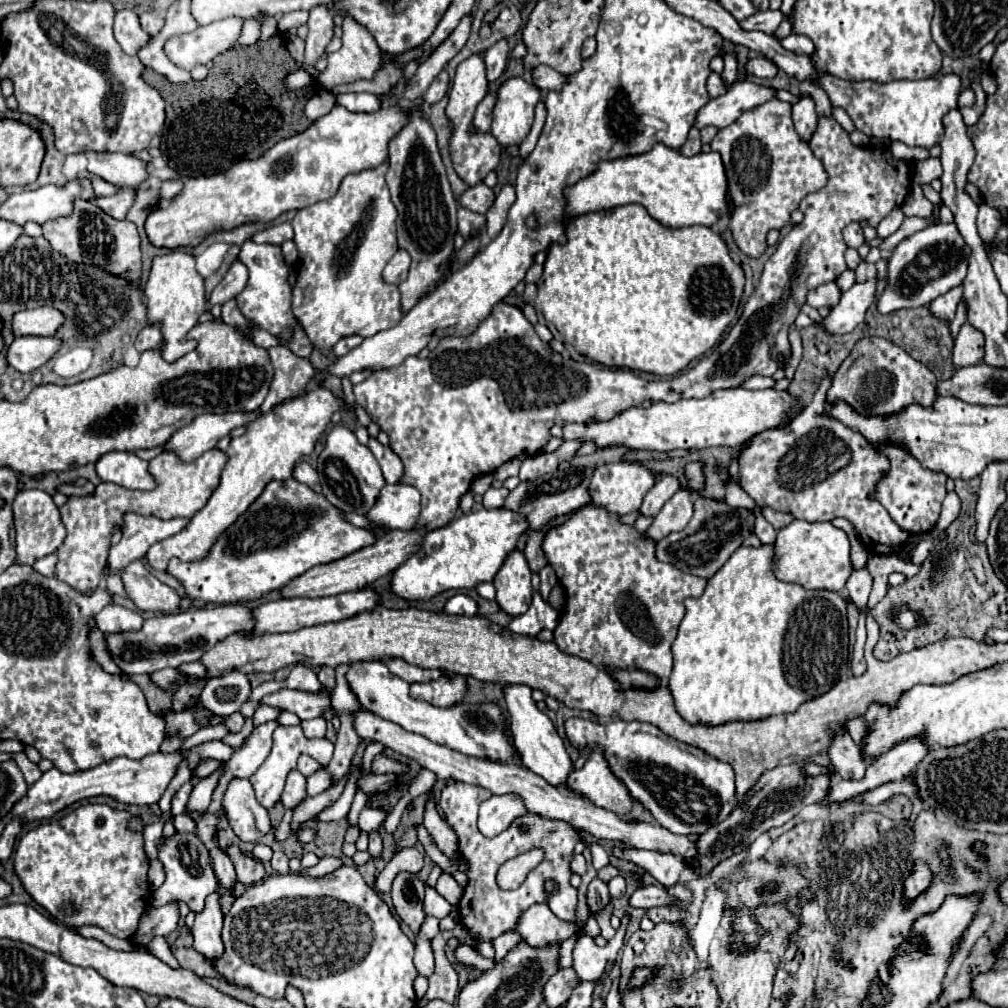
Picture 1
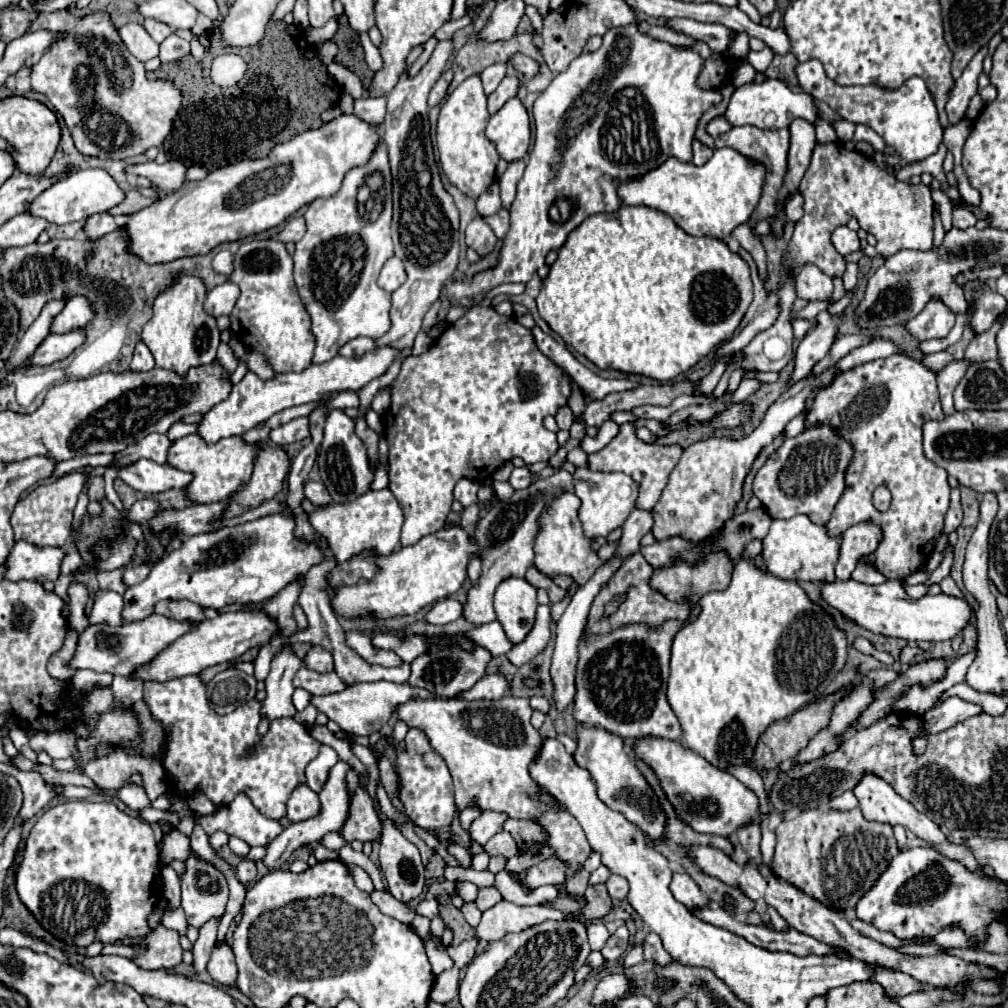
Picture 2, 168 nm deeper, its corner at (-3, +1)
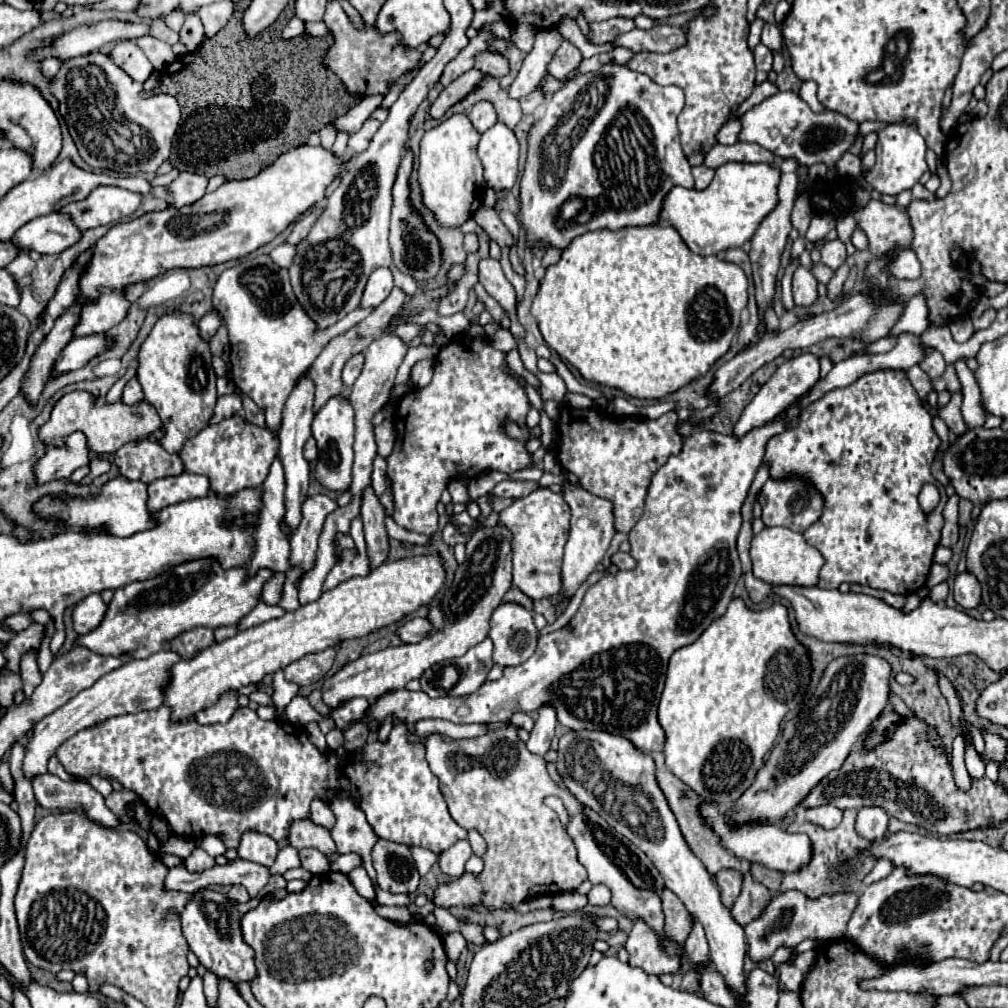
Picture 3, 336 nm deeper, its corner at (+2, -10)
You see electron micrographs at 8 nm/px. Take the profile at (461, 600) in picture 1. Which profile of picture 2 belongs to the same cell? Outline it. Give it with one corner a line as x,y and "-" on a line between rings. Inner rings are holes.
446,598
446,600
440,600
432,606
432,610
426,614
426,622
430,622
430,624
448,624
448,622
458,620
460,616
462,616
462,602

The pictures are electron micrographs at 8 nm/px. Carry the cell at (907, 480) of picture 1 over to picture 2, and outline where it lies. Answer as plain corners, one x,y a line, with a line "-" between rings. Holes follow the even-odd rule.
904,354
872,360
842,372
828,388
818,392
806,412
806,428
828,424
854,448
852,464
848,464
844,478
846,488
826,530
830,536
840,536
852,524
880,524
882,540
878,548
868,556
860,556
858,562
876,568
888,580
906,580
918,572
928,562
942,534
944,516
950,506
948,474
922,452
922,424
942,418
936,374
-
878,486
886,486
892,494
886,512
878,512
872,506
872,492

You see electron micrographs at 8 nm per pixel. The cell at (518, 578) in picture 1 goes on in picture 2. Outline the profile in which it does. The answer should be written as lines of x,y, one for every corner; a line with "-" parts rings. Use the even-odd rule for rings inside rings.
524,578
504,580
494,594
496,618
512,644
524,642
536,620
536,588

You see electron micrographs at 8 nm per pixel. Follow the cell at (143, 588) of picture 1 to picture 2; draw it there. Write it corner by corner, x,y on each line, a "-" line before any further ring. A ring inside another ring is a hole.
164,600
156,604
156,614
160,616
168,616
172,620
192,620
192,624
202,622
204,610
198,604
192,604
188,600

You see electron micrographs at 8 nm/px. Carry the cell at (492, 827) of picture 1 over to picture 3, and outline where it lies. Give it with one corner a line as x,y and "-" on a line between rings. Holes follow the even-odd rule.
467,839
463,841
457,841
453,847
449,847
447,851
443,851
439,855
439,865
441,865
441,871
451,875
451,877
461,877
463,875
463,867
467,863
467,859
473,855
471,851
471,845

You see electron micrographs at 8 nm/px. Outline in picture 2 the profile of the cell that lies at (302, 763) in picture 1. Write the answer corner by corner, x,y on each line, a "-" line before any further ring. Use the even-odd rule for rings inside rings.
320,746
320,754
306,768
306,784
314,792
320,792
322,786
326,784
326,780
328,780
330,768
336,762
338,762
338,754
330,746

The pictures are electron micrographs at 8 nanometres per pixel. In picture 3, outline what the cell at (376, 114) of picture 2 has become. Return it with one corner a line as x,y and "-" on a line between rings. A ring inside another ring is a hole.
373,117
367,119
367,121
363,123
363,127
349,137
349,147
351,147
355,153
365,151
365,149
367,149
367,143
371,141
371,137
375,135
375,131
377,131
379,127
381,127
381,123
379,123
377,119
373,119

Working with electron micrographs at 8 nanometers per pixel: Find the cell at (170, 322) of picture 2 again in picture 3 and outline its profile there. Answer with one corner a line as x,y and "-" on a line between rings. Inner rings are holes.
173,309
155,323
139,349
137,377
145,391
145,399
157,407
163,419
163,449
179,453
187,439
195,437
201,429
207,427
217,401
209,343
199,335
199,327
193,315

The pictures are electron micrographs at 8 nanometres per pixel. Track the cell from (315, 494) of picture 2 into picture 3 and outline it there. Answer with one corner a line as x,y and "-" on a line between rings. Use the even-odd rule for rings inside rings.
315,495
305,499
305,503
301,505
303,519
297,527
297,533
291,535
291,565
301,565
303,571
313,567
319,533
323,529
327,515
333,513
337,507
337,501
333,501
327,495

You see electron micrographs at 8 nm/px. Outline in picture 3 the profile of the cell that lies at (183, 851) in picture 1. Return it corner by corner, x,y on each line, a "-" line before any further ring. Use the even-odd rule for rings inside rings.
199,889
193,893
189,903
181,911
181,927
183,935
189,943
189,949
197,955
197,959
211,971
217,973
217,977
229,977
233,983
245,979
251,981
251,975
255,975
253,955
251,949
243,943
241,927
239,927
239,913
231,905
231,901
213,889

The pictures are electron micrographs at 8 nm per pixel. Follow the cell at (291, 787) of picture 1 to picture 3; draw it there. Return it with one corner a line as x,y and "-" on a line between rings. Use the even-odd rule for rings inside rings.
309,817
297,819
297,821
291,823
291,827
289,827
289,843
295,849
317,847
319,851
323,851
329,857
335,855
335,841
331,839
329,829
313,823

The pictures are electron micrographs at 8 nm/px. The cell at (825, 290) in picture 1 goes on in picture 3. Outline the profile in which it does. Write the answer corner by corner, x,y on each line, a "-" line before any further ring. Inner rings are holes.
799,265
793,273
793,299
797,307
811,307
819,299
817,279
803,265

